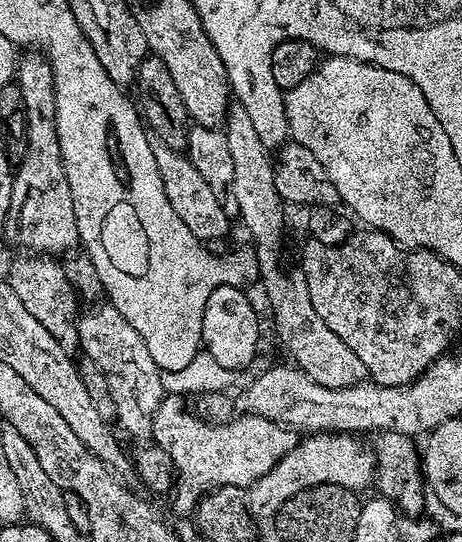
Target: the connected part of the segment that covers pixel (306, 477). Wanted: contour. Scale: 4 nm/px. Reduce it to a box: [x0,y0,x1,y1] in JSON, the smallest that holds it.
[248,432,376,520]

